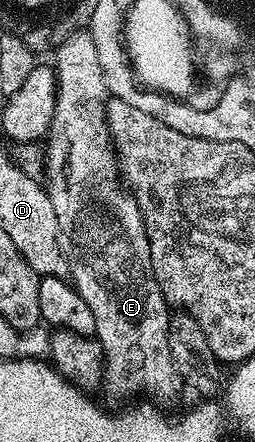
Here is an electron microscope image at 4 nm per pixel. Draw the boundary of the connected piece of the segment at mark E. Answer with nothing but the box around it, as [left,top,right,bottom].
[43,30,183,402]

